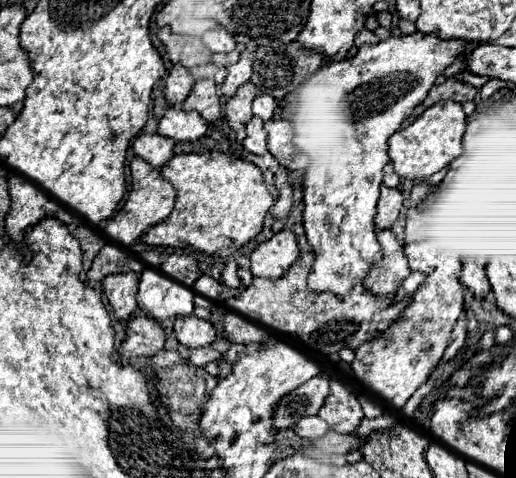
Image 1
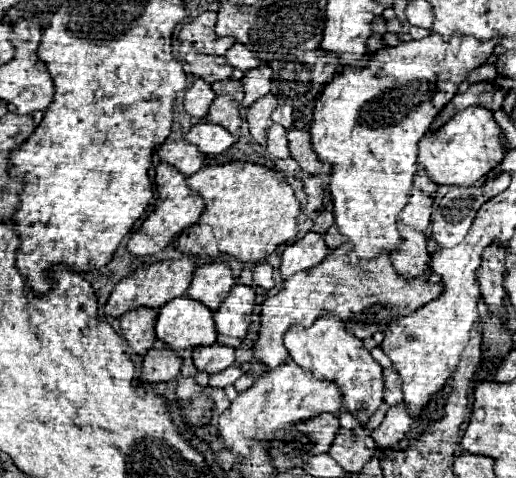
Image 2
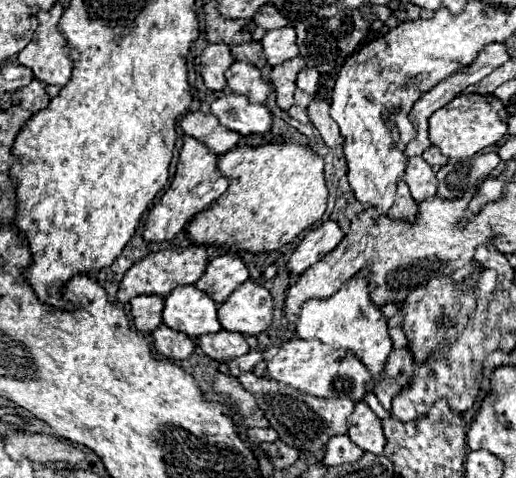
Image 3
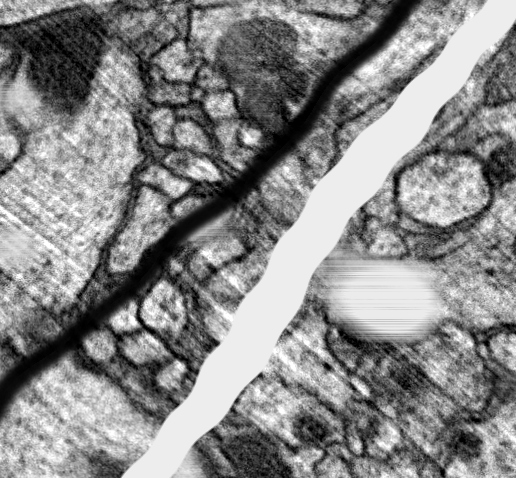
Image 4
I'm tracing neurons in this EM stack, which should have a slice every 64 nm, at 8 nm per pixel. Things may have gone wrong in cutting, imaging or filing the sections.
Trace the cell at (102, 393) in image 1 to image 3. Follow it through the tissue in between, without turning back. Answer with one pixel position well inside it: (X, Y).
(83, 372)

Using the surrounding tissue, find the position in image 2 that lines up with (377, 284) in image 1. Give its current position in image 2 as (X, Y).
(405, 276)

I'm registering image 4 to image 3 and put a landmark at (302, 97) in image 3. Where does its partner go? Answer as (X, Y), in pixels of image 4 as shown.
(248, 155)

